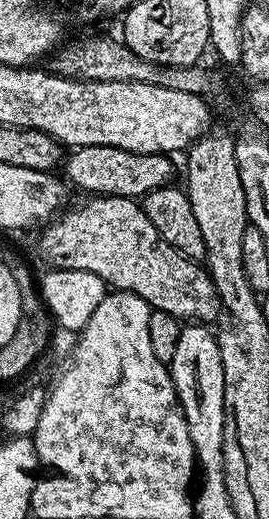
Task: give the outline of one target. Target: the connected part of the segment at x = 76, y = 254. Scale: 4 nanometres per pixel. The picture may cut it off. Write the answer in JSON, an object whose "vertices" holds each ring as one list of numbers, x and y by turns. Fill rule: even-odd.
{"vertices":[[92,195,84,200,88,201,74,206,73,209,65,208,59,216,39,230,40,253,49,261,47,264,51,268,90,271,90,275,98,275,98,279,102,279,105,286,138,295,153,309,166,311,166,315,188,323,212,323,221,316,220,299,216,296,207,268,170,247,170,243,166,243,166,239,158,235,158,227,154,227,154,223,146,219,146,211,139,200,99,195]]}

